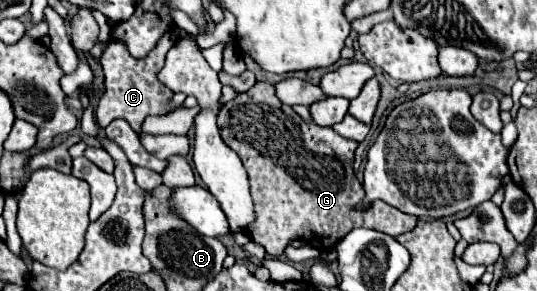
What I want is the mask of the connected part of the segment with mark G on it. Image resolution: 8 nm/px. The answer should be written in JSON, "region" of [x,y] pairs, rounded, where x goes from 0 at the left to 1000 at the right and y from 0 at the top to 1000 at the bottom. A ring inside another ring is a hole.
{"region":[[[475,285],[464,313],[419,354],[404,423],[412,471],[449,540],[464,595],[475,759],[460,773],[460,808],[490,842],[501,876],[523,876],[542,821],[561,821],[594,863],[616,863],[661,780],[691,780],[732,814],[773,780],[773,739],[758,739],[713,691],[695,691],[687,739],[665,725],[661,711],[680,677],[676,636],[657,595],[665,491],[639,478],[616,436],[564,416],[516,340],[505,285]]]}

